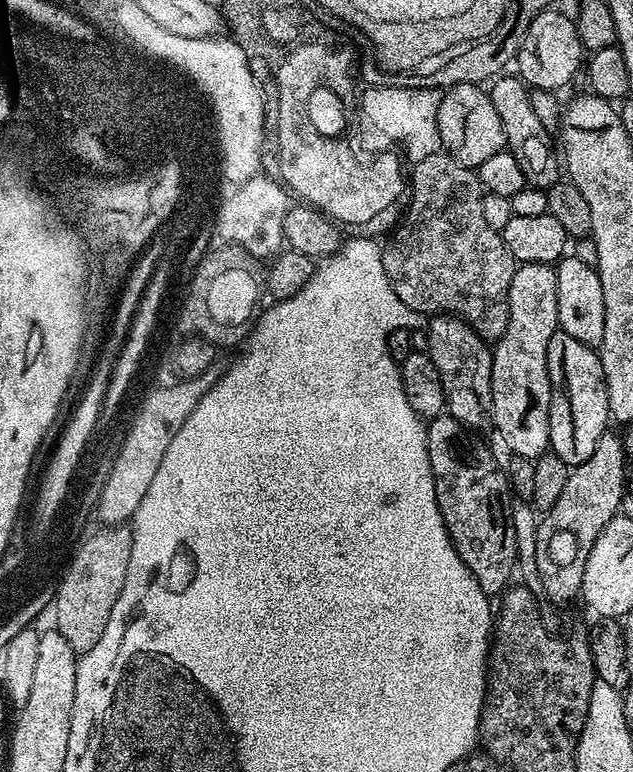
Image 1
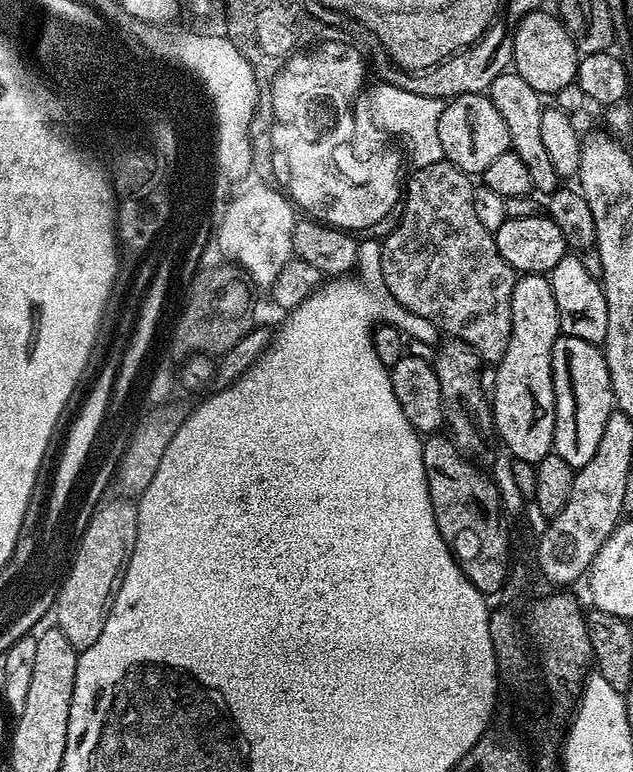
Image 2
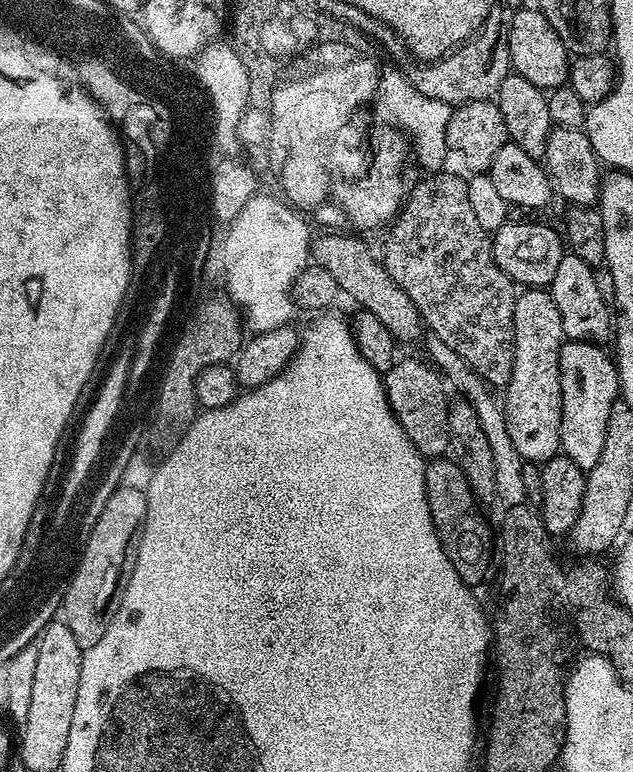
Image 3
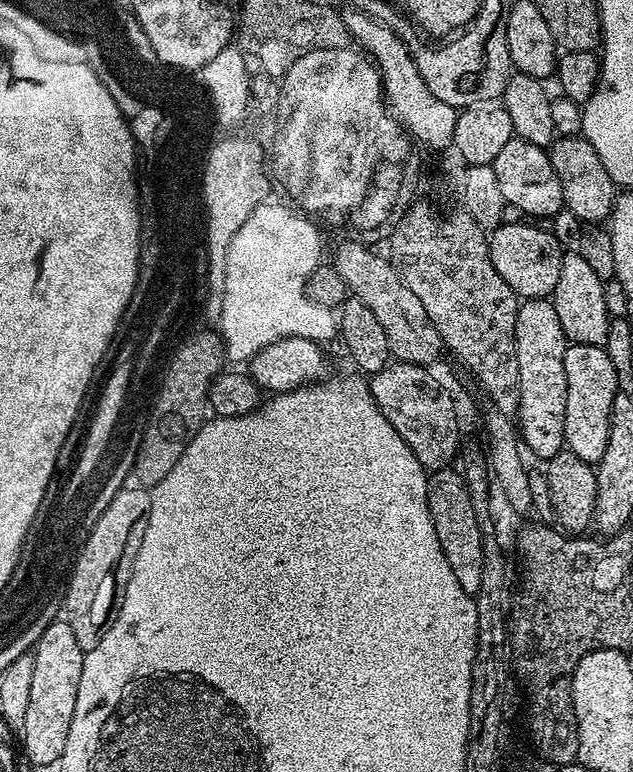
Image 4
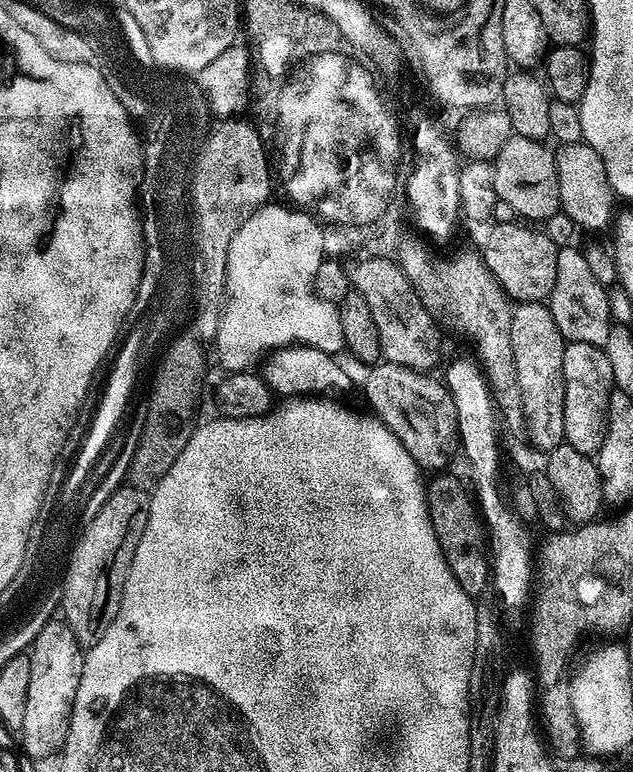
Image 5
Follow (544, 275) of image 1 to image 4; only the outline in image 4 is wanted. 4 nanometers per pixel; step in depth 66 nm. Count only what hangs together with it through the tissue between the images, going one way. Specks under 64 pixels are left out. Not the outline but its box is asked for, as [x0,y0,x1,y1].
[516,299,569,462]

